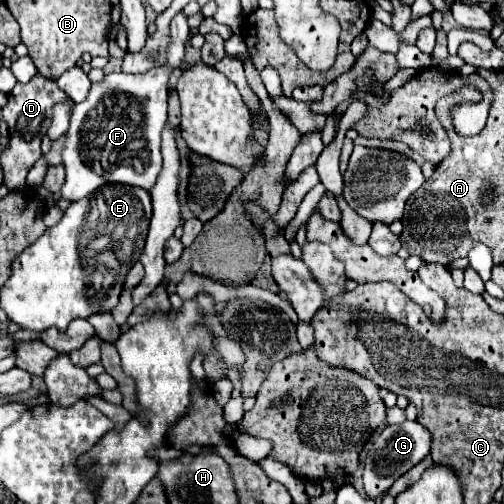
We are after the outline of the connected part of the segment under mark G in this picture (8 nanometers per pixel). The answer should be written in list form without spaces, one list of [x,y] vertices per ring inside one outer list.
[[[404,421],[402,425],[386,425],[382,433],[376,437],[374,447],[370,449],[366,461],[364,461],[364,489],[370,499],[376,499],[378,495],[386,493],[392,483],[404,475],[408,469],[412,469],[416,463],[420,463],[430,453],[430,433],[426,427],[422,427],[418,421]]]

